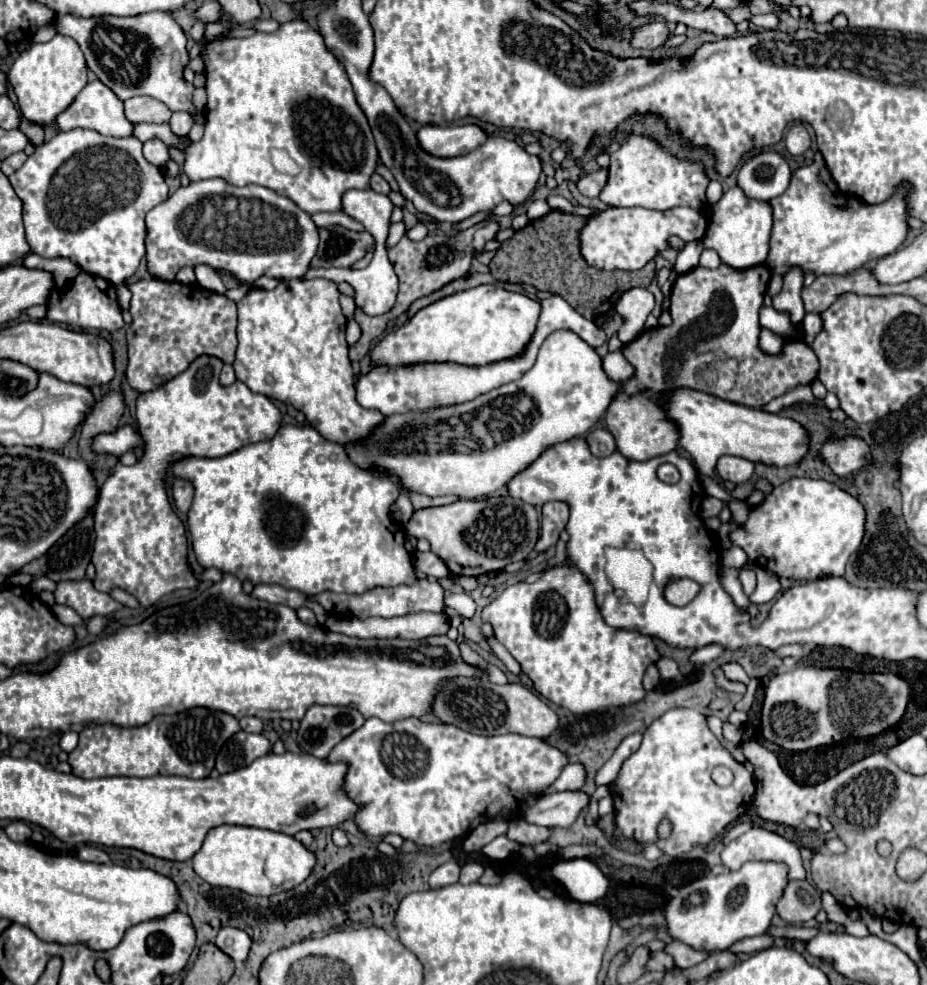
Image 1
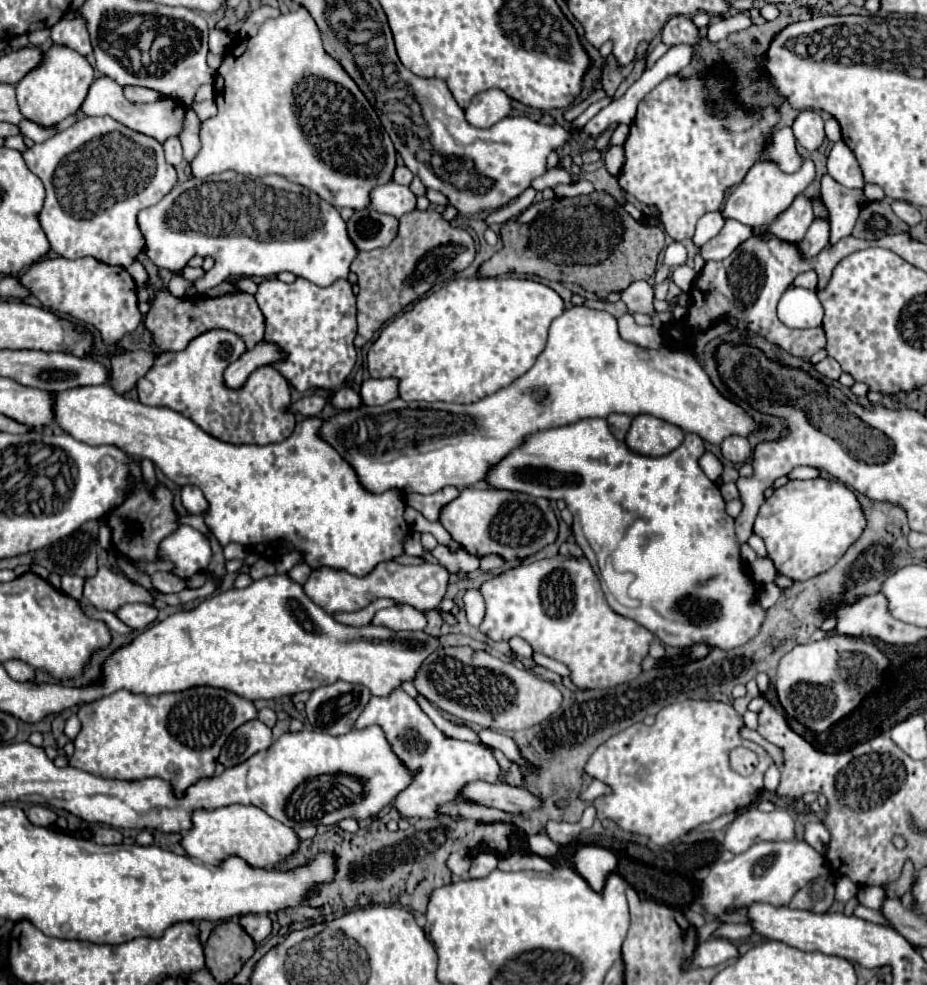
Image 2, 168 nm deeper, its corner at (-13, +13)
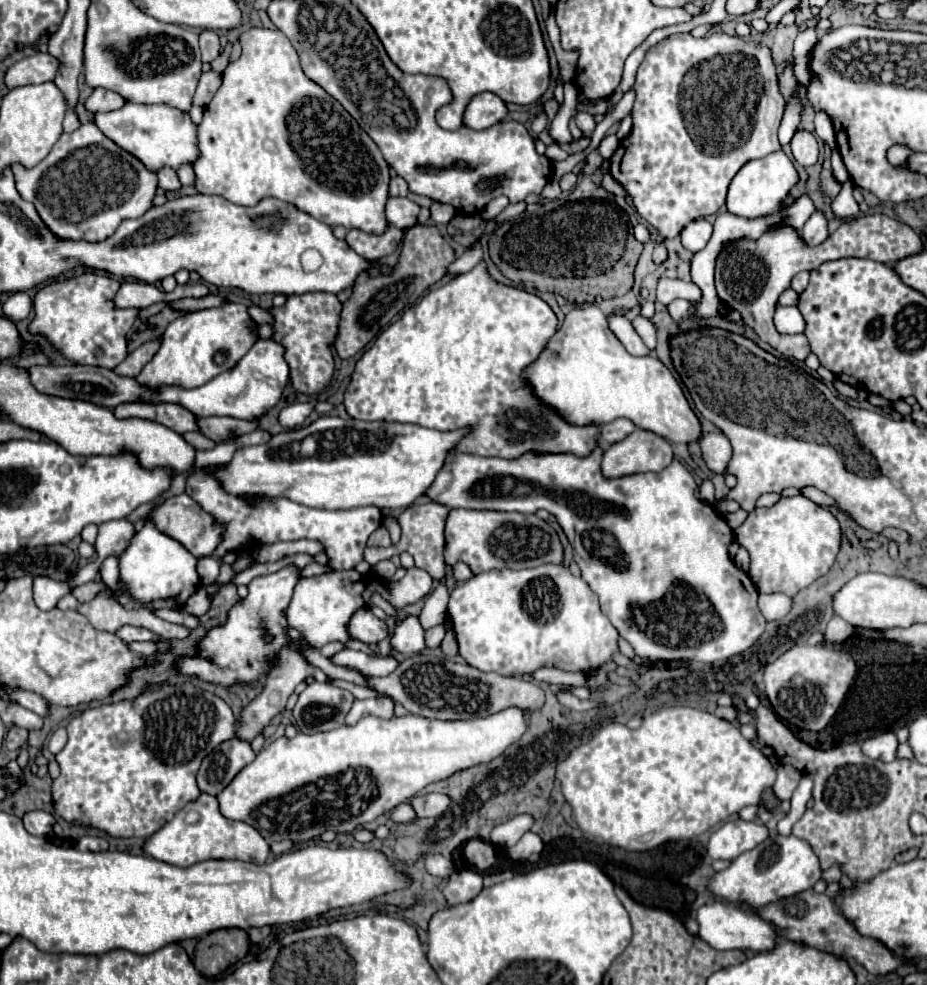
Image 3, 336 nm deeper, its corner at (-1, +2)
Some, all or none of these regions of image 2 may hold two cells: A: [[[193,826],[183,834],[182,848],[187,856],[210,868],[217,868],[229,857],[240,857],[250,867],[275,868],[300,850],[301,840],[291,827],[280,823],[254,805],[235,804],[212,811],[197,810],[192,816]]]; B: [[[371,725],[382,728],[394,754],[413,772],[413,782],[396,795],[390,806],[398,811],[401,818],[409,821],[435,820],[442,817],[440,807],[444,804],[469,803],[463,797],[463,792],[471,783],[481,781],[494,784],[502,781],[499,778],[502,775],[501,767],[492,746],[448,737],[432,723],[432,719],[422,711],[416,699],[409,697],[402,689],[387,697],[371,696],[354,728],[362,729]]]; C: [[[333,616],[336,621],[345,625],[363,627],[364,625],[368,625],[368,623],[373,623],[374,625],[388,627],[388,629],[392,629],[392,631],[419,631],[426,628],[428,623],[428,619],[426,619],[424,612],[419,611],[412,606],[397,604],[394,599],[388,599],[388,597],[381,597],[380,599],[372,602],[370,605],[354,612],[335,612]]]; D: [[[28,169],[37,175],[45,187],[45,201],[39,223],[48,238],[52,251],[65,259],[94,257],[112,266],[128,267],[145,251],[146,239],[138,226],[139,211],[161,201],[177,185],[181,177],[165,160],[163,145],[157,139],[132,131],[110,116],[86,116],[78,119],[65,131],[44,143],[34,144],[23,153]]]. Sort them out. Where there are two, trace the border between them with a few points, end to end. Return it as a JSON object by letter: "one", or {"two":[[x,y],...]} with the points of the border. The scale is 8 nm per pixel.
{"A":"one","B":"one","C":{"two":[[396,604],[381,608],[371,618],[371,622]]},"D":"one"}

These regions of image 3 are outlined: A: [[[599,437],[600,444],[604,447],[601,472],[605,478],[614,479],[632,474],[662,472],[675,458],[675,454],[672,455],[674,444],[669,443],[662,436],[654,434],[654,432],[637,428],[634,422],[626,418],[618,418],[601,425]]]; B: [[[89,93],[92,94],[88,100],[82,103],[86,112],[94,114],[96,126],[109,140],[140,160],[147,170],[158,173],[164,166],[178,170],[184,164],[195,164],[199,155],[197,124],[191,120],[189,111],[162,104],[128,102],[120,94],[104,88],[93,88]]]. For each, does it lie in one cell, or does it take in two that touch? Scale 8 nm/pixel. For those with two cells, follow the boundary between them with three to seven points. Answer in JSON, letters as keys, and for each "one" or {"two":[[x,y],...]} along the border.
{"A":{"two":[[637,429],[620,440],[604,448]]},"B":{"two":[[127,101],[118,109],[97,112],[94,115]]}}

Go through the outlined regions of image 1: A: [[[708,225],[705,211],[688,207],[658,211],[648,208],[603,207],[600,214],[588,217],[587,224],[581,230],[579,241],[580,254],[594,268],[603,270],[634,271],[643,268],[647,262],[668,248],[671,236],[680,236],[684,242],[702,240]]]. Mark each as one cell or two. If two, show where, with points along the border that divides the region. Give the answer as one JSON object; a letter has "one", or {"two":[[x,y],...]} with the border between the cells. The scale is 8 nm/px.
{"A":"one"}

